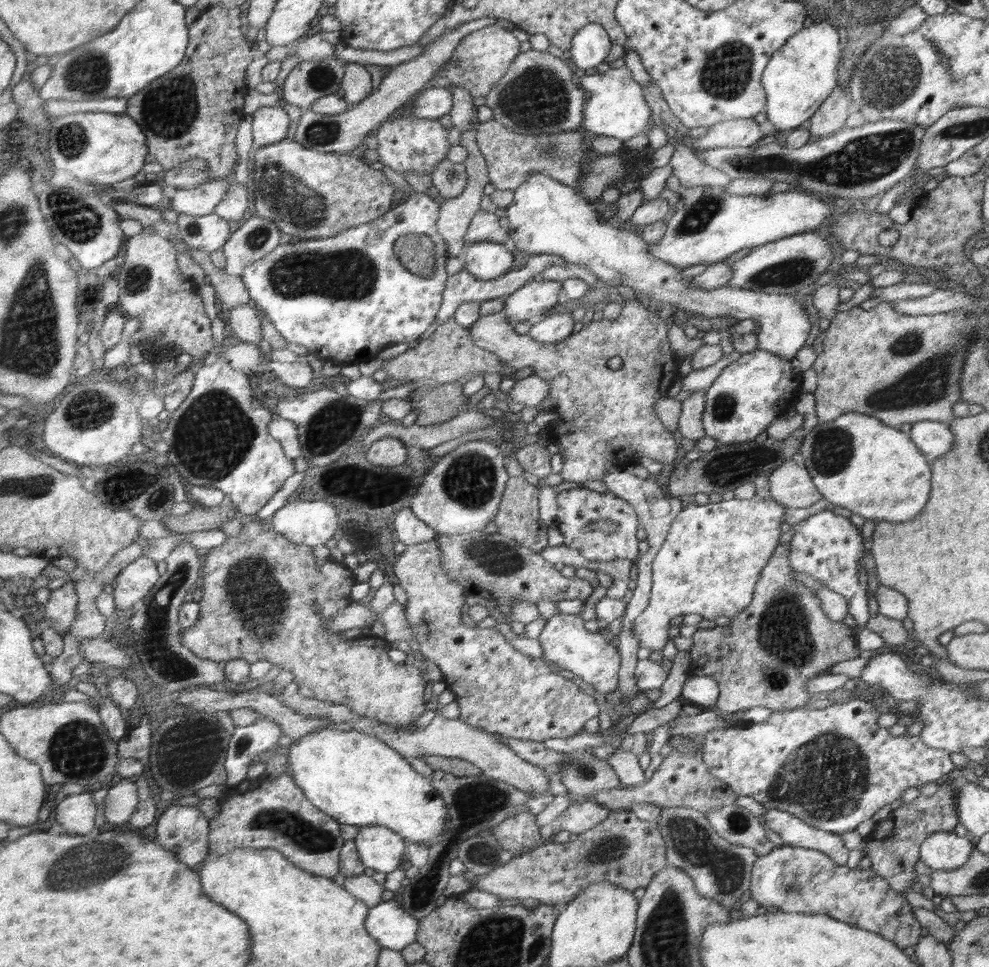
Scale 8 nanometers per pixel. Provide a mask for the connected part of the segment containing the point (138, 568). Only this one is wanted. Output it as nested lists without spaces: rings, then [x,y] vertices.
[[[143,556],[130,564],[115,581],[114,594],[120,610],[137,608],[161,580],[158,563]]]

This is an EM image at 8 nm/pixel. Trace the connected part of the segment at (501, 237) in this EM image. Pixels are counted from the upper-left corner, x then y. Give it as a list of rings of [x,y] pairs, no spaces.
[[[480,209],[472,217],[464,241],[467,246],[478,242],[492,242],[507,244],[510,238],[506,235],[505,230],[500,226],[499,214],[487,212]]]

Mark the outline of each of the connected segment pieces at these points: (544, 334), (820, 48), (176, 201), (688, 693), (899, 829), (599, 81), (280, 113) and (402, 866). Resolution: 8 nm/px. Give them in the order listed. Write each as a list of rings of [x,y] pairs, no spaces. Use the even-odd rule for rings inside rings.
[[[552,312],[548,317],[532,321],[528,335],[540,343],[558,343],[572,335],[574,318],[570,313]]]
[[[816,24],[804,28],[800,36],[792,36],[776,52],[776,60],[764,73],[764,87],[768,88],[766,116],[776,132],[798,128],[806,122],[836,89],[838,66],[842,60],[842,46],[836,30],[830,24]]]
[[[212,180],[198,188],[181,188],[172,198],[173,210],[190,216],[206,216],[216,212],[226,197],[226,188],[232,187],[228,180]]]
[[[689,673],[682,687],[681,700],[704,707],[714,705],[719,700],[719,684],[712,676]]]
[[[958,776],[939,783],[938,791],[932,796],[919,795],[912,802],[903,803],[887,817],[876,822],[874,830],[864,838],[866,856],[871,859],[870,869],[890,882],[896,892],[903,895],[917,881],[919,874],[914,866],[919,859],[919,848],[927,836],[936,832],[953,832],[960,824],[959,809],[956,808],[956,785]]]
[[[626,66],[614,68],[606,67],[606,72],[598,72],[592,75],[582,74],[580,85],[588,96],[586,104],[586,116],[582,122],[582,130],[592,136],[614,136],[626,141],[638,134],[648,134],[650,148],[658,150],[666,142],[666,131],[652,124],[652,112],[650,105],[646,103],[642,86],[632,80],[630,69]]]
[[[260,107],[252,117],[252,138],[254,150],[262,148],[263,145],[279,143],[286,138],[288,130],[288,116],[282,107]]]
[[[362,826],[353,841],[360,860],[377,872],[406,871],[411,866],[404,860],[406,844],[402,836],[386,826]]]

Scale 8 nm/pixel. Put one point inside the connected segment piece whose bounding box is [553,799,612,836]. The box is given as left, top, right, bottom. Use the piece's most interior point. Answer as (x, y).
(577, 818)

